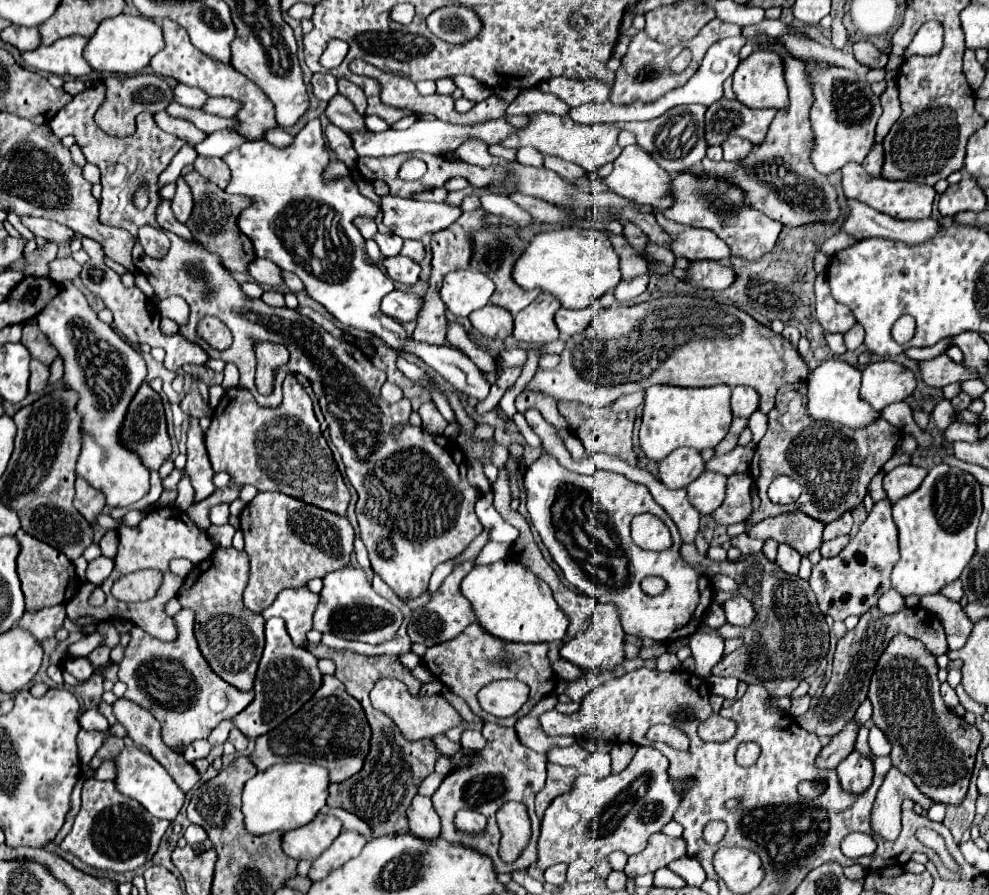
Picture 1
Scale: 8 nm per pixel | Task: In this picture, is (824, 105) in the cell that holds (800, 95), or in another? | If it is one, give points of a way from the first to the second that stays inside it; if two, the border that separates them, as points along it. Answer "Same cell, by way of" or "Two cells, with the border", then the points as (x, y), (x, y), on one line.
Two cells, with the border (809, 75), (809, 82), (815, 99), (810, 111), (813, 147), (809, 150), (809, 158), (816, 171), (827, 176)

